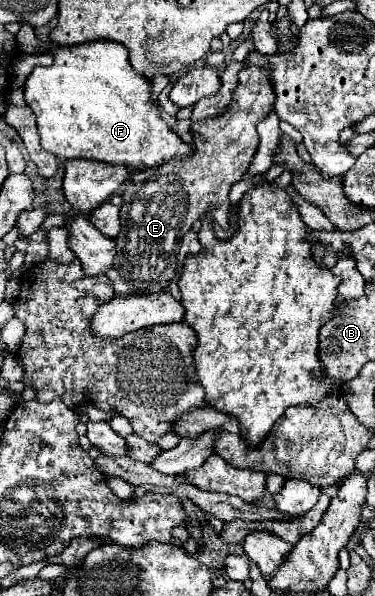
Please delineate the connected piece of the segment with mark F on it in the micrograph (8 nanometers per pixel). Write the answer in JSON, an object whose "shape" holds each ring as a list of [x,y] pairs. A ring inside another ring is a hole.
{"shape":[[[94,41],[94,43],[84,43],[84,45],[72,45],[72,47],[58,47],[48,43],[48,51],[54,55],[54,63],[50,67],[36,67],[30,77],[26,79],[24,85],[24,97],[26,103],[32,107],[32,111],[38,117],[38,133],[40,133],[40,145],[42,149],[50,151],[52,155],[56,155],[58,159],[90,159],[90,161],[102,161],[102,163],[110,163],[110,165],[124,165],[130,173],[138,173],[150,167],[156,167],[172,157],[190,157],[192,147],[186,145],[176,133],[172,133],[172,127],[162,119],[160,109],[156,109],[154,103],[150,103],[150,87],[152,83],[140,75],[134,73],[134,69],[128,63],[128,49],[122,43],[114,43],[114,41]]]}

